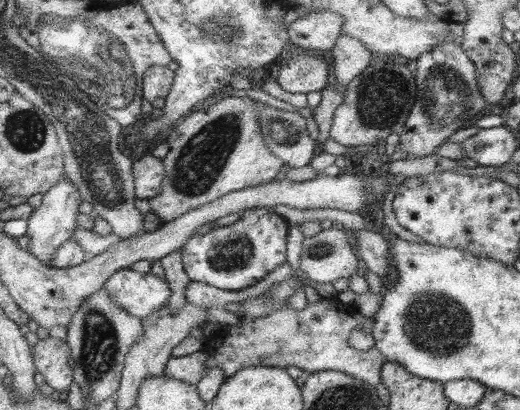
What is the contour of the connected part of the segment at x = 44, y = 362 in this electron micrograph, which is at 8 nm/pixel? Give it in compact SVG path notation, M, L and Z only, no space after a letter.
M47 336L45 340L37 340L33 350L35 372L45 376L45 384L49 384L57 394L69 390L73 380L73 368L67 364L71 358L71 348L67 342Z

